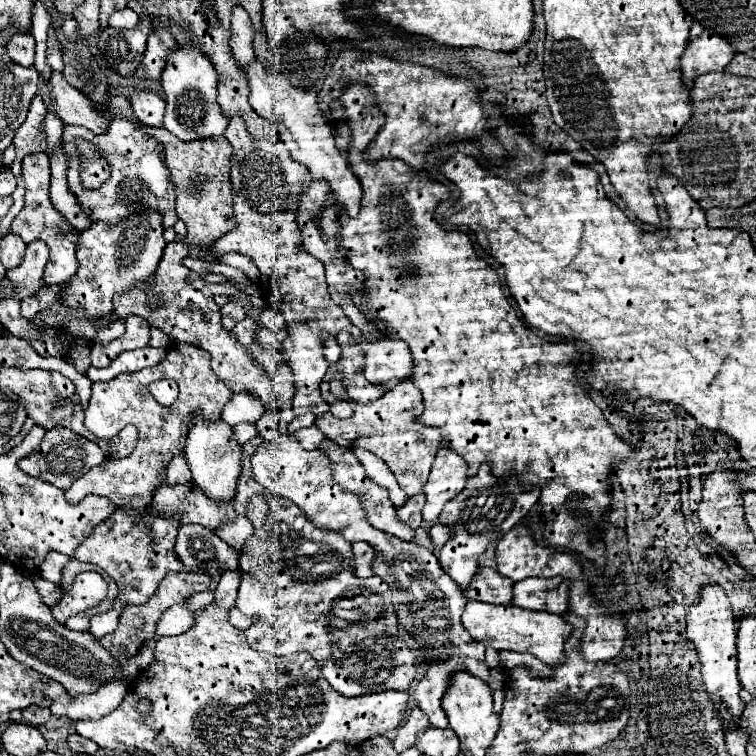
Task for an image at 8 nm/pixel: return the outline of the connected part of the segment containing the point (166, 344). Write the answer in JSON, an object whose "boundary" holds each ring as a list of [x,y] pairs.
{"boundary":[[[152,328],[152,332],[150,332],[150,346],[152,348],[170,348],[172,340],[162,330]]]}

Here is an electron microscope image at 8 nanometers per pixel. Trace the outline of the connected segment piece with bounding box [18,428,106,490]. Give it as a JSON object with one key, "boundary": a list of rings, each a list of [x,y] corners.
{"boundary":[[[54,428],[54,430],[46,432],[42,442],[30,456],[26,456],[18,462],[18,468],[22,468],[26,474],[30,474],[34,478],[40,478],[44,482],[58,486],[60,490],[68,490],[68,486],[72,486],[74,480],[78,480],[86,470],[98,466],[104,458],[106,456],[102,454],[102,448],[98,444],[94,444],[90,440],[84,442],[84,438],[80,434],[74,434],[72,430]]]}

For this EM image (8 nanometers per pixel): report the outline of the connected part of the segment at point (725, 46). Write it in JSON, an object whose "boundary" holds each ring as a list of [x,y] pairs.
{"boundary":[[[704,30],[690,39],[682,54],[682,80],[694,82],[700,74],[724,72],[734,54],[726,38],[720,38],[713,30]]]}

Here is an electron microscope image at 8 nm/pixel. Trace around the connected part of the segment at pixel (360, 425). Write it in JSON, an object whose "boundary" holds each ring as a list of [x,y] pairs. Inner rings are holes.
{"boundary":[[[400,382],[400,386],[394,386],[376,402],[352,402],[352,408],[352,418],[340,420],[332,414],[324,414],[316,418],[316,426],[320,426],[326,438],[330,438],[332,442],[338,442],[346,448],[370,450],[372,454],[380,456],[387,465],[393,465],[393,474],[398,484],[403,484],[407,496],[420,493],[436,458],[436,450],[442,442],[442,434],[438,428],[424,426],[418,422],[418,416],[424,412],[420,390],[412,382]]]}

